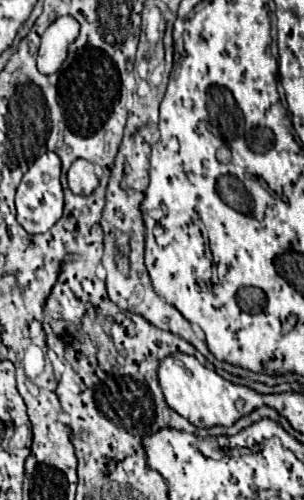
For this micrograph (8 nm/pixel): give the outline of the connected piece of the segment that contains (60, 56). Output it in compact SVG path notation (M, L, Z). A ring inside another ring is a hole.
M58 17L42 35L42 45L38 51L38 71L52 75L60 69L66 59L68 45L78 37L80 25L72 17Z

